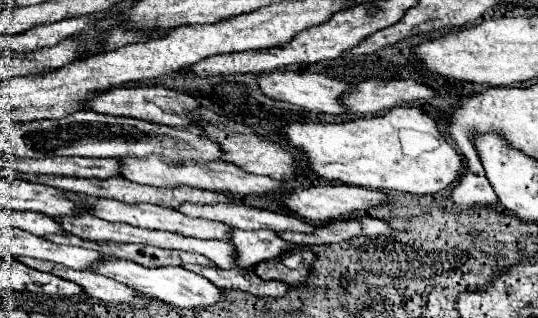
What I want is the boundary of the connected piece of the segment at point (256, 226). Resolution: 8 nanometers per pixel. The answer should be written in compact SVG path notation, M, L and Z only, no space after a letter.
M182 204L178 208L186 216L192 218L208 218L216 222L224 222L232 228L240 230L260 230L268 228L274 232L282 230L292 230L292 232L314 232L316 226L300 220L296 216L280 214L280 212L270 212L270 210L258 210L246 204L214 204L214 206L200 206L200 204Z

